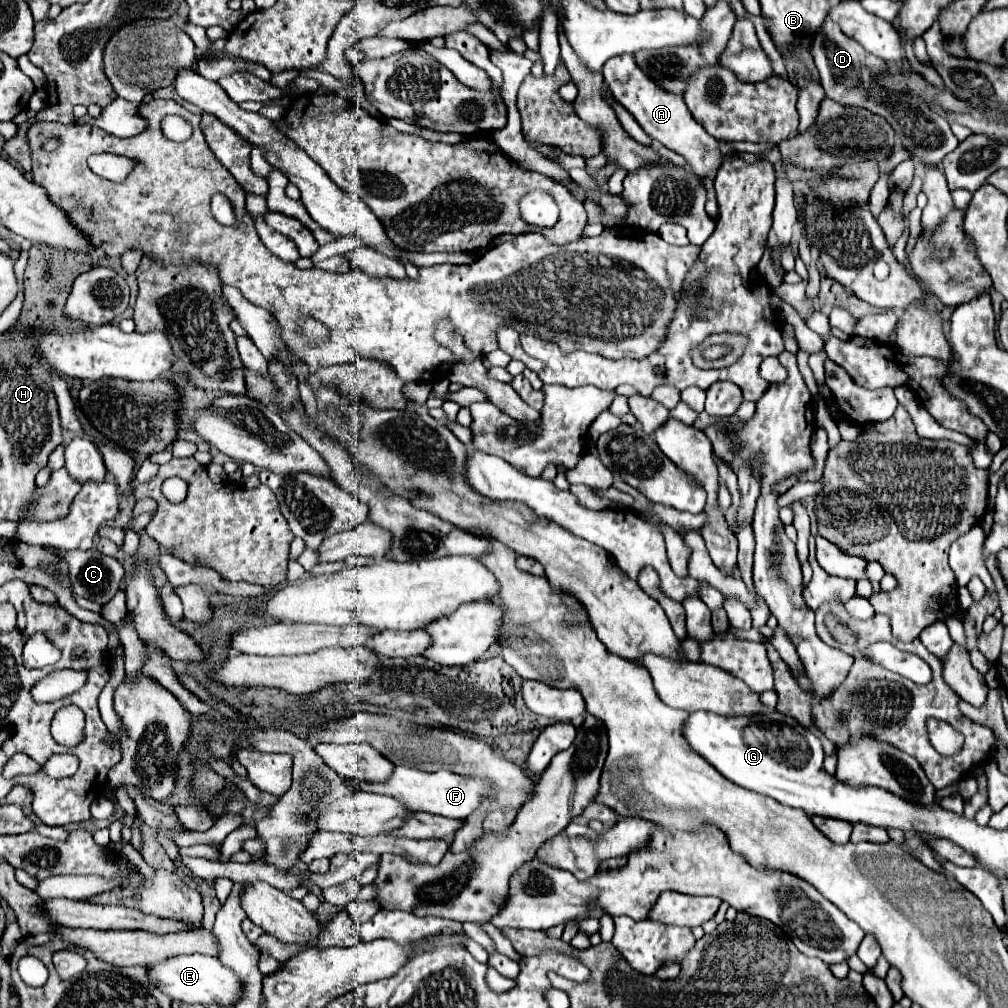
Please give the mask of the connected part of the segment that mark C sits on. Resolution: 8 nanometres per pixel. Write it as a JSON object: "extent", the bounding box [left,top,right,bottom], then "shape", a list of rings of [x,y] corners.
{"extent":[57,550,123,604],"shape":[[[57,550],[67,566],[73,592],[77,596],[89,598],[99,604],[107,604],[113,594],[121,588],[123,566],[111,558],[101,554],[99,550]]]}

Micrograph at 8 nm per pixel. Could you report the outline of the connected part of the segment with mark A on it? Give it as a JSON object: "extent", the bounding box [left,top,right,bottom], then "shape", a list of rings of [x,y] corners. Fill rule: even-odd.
{"extent":[607,54,723,178],"shape":[[[633,54],[613,56],[607,60],[607,88],[615,100],[633,114],[633,118],[653,140],[685,156],[699,178],[705,178],[709,170],[717,170],[721,166],[723,154],[719,150],[719,142],[709,136],[701,124],[695,122],[681,96],[669,94],[669,90],[661,90],[661,86],[657,86],[657,82],[653,82],[653,78],[649,78],[641,66],[637,66]]]}

